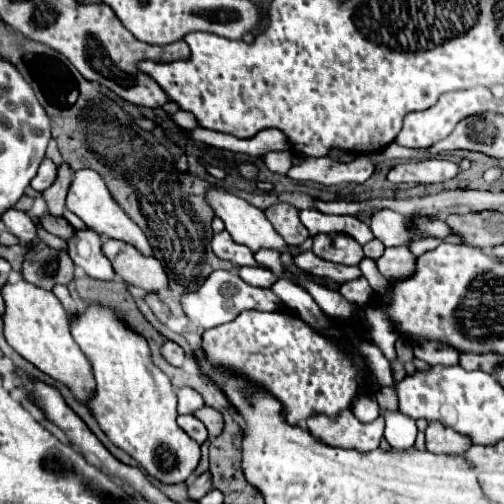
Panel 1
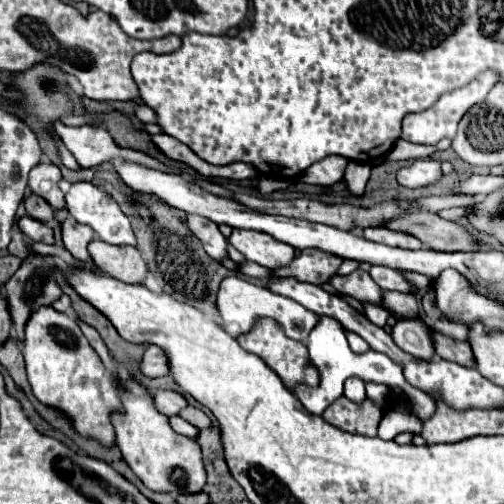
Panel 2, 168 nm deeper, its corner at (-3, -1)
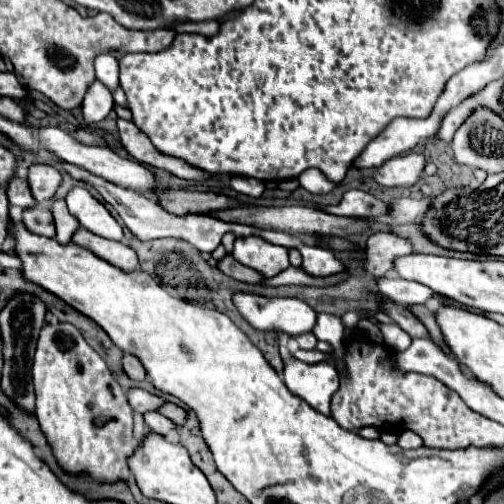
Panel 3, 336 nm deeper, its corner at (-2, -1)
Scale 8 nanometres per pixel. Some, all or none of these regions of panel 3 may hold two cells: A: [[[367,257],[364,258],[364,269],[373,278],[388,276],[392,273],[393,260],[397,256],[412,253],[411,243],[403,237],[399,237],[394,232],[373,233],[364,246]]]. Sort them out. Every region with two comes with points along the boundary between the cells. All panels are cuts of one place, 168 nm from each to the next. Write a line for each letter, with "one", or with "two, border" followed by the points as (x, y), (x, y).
A: one

